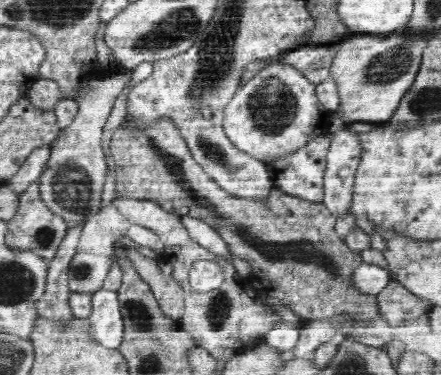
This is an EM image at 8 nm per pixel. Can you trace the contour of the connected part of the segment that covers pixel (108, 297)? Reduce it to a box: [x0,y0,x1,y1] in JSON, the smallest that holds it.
[87,289,125,349]

